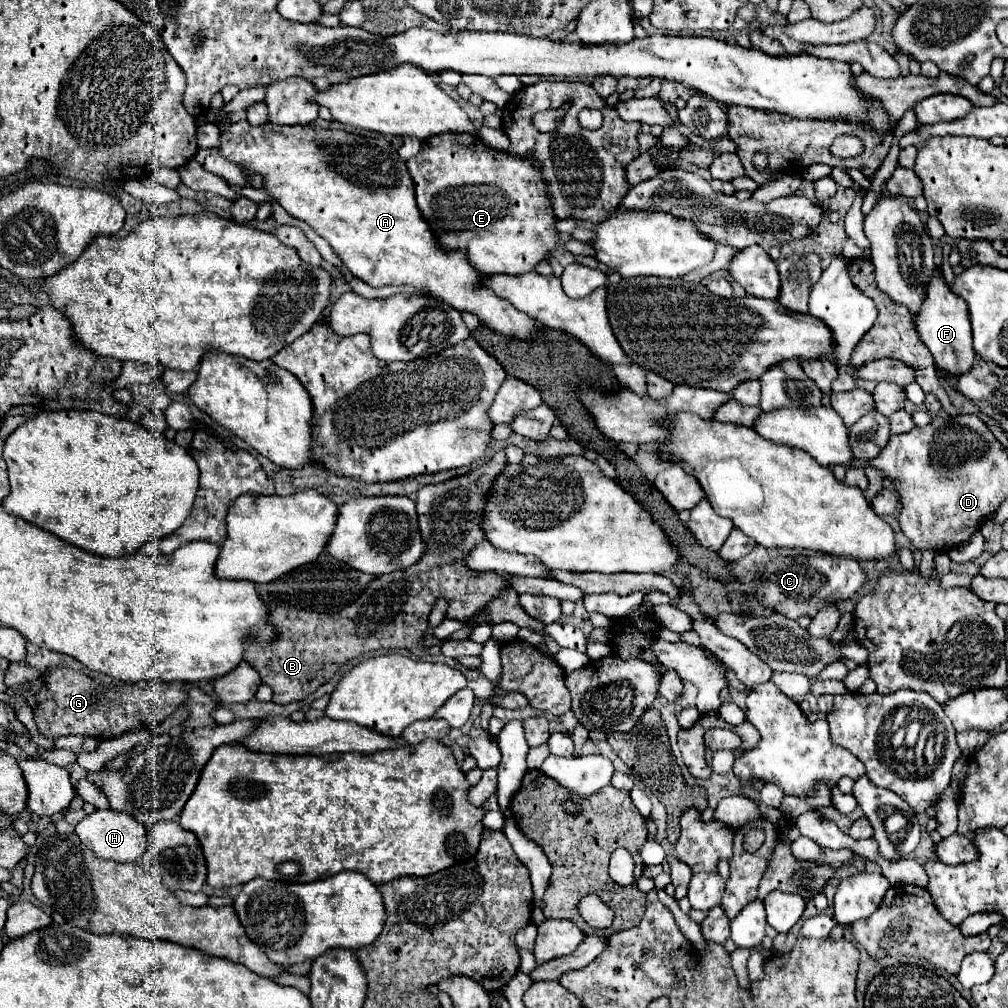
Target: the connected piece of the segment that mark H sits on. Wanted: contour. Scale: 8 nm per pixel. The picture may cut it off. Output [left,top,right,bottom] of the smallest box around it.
[76,809,148,863]

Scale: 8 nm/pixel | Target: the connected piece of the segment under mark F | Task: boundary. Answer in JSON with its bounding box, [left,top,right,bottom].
[916,269,976,375]

